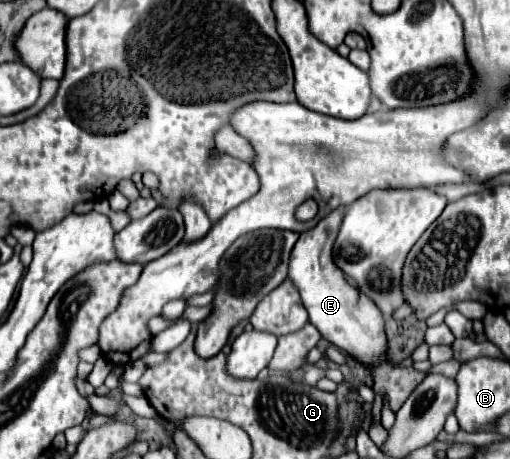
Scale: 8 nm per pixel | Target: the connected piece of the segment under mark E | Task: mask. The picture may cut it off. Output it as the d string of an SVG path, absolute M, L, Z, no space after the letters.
M340 207L338 211L332 211L326 219L318 223L318 227L314 227L314 231L306 231L300 235L290 255L288 279L300 291L302 303L310 315L310 323L320 331L320 335L326 341L348 351L358 361L372 367L374 391L378 395L386 393L390 399L392 411L396 411L396 407L402 405L406 397L412 393L412 389L424 379L424 373L418 373L412 367L408 369L394 367L392 363L384 359L386 335L384 335L382 313L378 311L378 307L374 307L374 303L370 303L370 299L366 299L366 295L360 295L360 291L346 279L346 275L342 275L342 271L338 271L338 267L334 267L332 245L338 235L342 213L344 213L344 207Z

